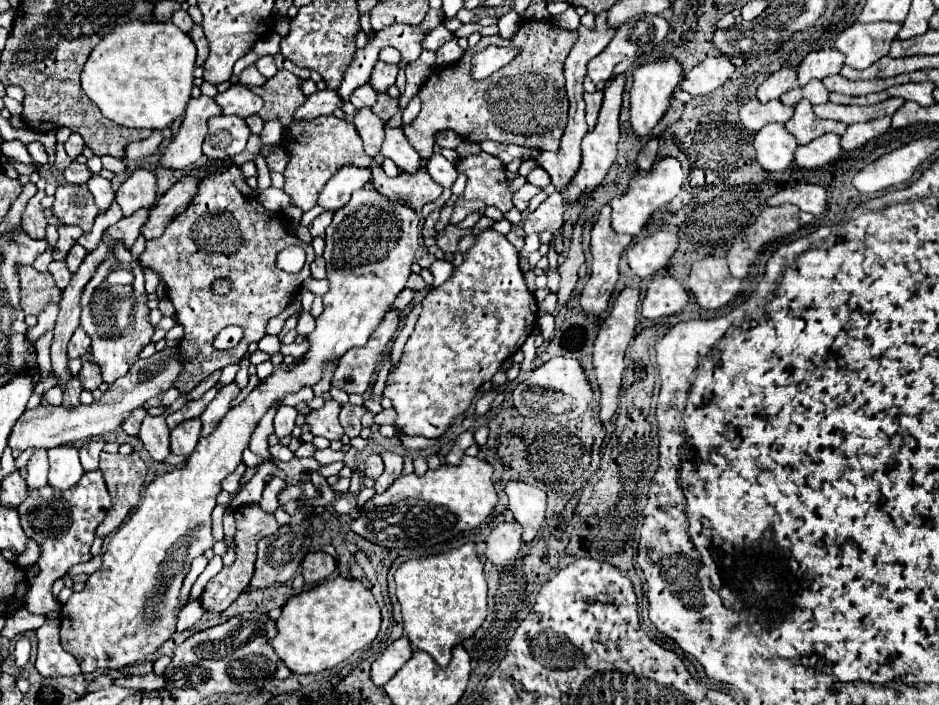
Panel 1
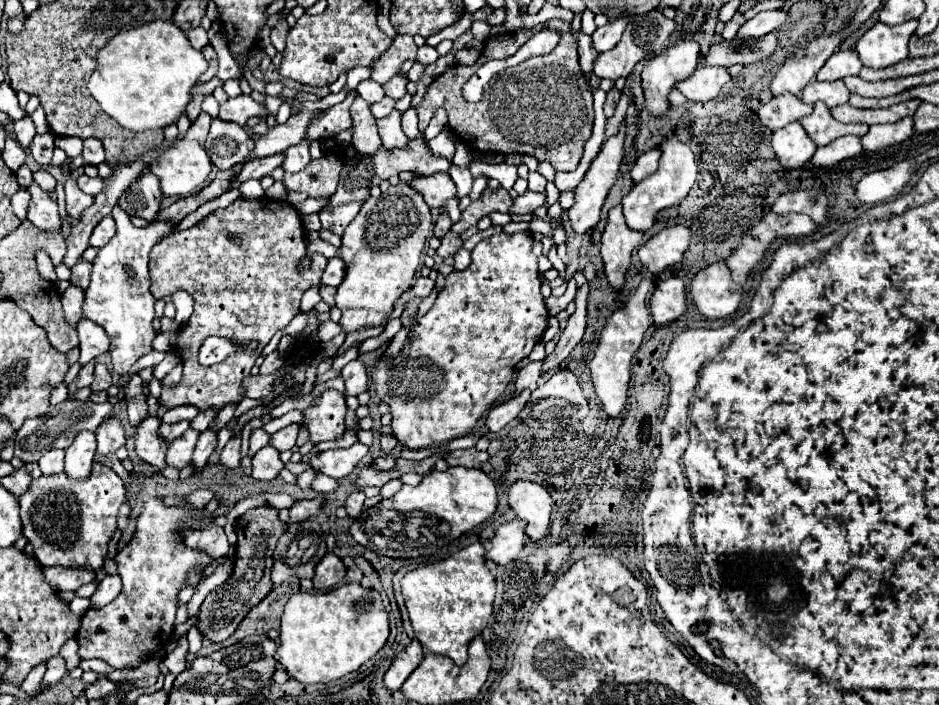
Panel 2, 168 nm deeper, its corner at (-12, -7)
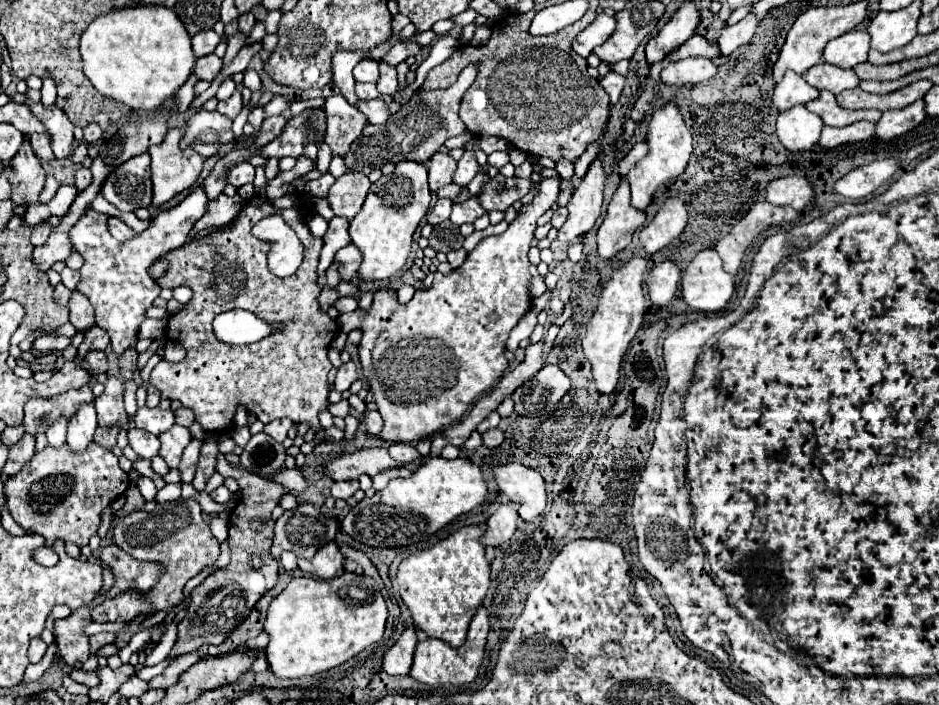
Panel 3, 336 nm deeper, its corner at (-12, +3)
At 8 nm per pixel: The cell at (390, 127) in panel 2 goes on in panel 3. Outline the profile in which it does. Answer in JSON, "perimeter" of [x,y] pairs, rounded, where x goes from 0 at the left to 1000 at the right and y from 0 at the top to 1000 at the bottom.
{"perimeter":[[[399,139],[399,142],[380,142],[382,156],[391,165],[393,176],[410,176],[414,170],[414,156],[412,148],[408,145],[408,139]]]}

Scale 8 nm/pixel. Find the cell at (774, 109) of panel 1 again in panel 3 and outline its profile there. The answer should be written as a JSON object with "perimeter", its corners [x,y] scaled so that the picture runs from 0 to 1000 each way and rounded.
{"perimeter":[[[840,99],[834,113],[825,122],[823,133],[823,148],[827,156],[840,156],[847,148],[857,148],[862,142],[868,142],[872,136],[872,128],[868,122],[862,122],[853,105]]]}

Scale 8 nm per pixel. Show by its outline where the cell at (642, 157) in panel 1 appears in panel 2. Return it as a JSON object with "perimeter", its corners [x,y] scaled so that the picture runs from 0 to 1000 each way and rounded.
{"perimeter":[[[695,210],[695,213],[683,218],[683,221],[678,224],[674,241],[672,241],[674,255],[676,255],[676,258],[683,258],[683,255],[689,252],[691,247],[695,247],[695,244],[700,241],[700,230],[702,230],[702,224],[704,224],[704,213],[702,213],[702,210]]]}

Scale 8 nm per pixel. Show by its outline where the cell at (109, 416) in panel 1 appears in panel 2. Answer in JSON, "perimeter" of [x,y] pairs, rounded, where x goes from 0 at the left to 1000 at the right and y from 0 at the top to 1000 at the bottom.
{"perimeter":[[[73,567],[73,579],[63,579],[61,587],[56,590],[39,590],[27,596],[27,601],[20,607],[18,621],[16,621],[16,647],[22,650],[27,658],[42,655],[42,650],[52,638],[52,635],[73,635],[80,624],[80,618],[86,610],[103,613],[103,607],[122,587],[122,576],[116,573],[99,573],[99,570],[86,570],[86,567]]]}

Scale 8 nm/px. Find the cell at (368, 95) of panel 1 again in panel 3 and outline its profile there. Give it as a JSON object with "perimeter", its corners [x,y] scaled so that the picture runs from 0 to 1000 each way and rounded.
{"perimeter":[[[384,85],[376,96],[376,108],[382,116],[401,116],[401,111],[404,111],[404,88],[399,88],[399,85]]]}

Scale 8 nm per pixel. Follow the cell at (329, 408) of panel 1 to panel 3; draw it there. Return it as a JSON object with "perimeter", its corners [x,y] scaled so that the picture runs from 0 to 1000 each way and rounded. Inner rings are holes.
{"perimeter":[[[326,288],[321,294],[325,299],[312,295],[297,298],[325,349],[323,374],[308,394],[297,394],[286,386],[286,349],[267,332],[272,315],[282,309],[282,304],[289,304],[284,289],[278,295],[261,292],[246,326],[229,326],[212,343],[201,340],[197,349],[176,363],[180,369],[180,383],[171,397],[167,397],[169,406],[201,406],[206,411],[201,431],[186,443],[178,457],[180,482],[195,488],[199,508],[188,516],[178,513],[178,530],[165,530],[165,522],[159,542],[171,553],[174,565],[186,565],[197,579],[203,579],[208,584],[208,596],[218,613],[242,610],[255,576],[280,601],[286,601],[293,593],[308,593],[318,601],[329,599],[331,604],[338,604],[340,582],[350,576],[348,559],[353,548],[348,545],[348,530],[353,525],[353,513],[348,508],[348,494],[361,465],[359,457],[342,440],[338,426],[342,414],[342,406],[338,403],[338,374],[344,340],[331,335],[327,318],[329,296]],[[248,437],[265,440],[286,460],[299,460],[297,474],[286,474],[265,491],[233,485],[227,477],[225,457],[231,445]],[[321,494],[329,494],[329,502],[318,502],[316,496]]]}

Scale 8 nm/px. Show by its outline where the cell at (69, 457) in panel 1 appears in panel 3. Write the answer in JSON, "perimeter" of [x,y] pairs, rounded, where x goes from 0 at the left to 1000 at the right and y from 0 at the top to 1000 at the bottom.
{"perimeter":[[[99,570],[84,576],[84,582],[73,593],[73,610],[71,610],[71,627],[78,641],[88,641],[95,627],[99,627],[99,616],[103,610],[103,584]]]}

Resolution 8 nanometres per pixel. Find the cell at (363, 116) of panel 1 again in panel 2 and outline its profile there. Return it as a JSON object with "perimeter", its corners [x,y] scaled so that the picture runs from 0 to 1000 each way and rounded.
{"perimeter":[[[378,139],[376,150],[374,150],[374,165],[376,165],[376,210],[384,218],[397,218],[401,213],[406,213],[406,196],[401,187],[401,176],[399,167],[395,162],[393,148],[387,139]]]}

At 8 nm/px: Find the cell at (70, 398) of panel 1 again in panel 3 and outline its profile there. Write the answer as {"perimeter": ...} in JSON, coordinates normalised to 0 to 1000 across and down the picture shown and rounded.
{"perimeter":[[[99,460],[97,465],[91,468],[91,482],[84,491],[84,505],[88,508],[88,502],[93,502],[95,496],[112,496],[116,491],[116,477],[112,468],[108,468],[103,460]]]}

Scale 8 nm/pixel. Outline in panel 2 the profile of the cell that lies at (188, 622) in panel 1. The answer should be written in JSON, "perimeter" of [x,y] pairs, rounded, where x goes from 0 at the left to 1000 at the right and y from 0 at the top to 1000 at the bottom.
{"perimeter":[[[203,888],[203,894],[199,896],[199,911],[201,911],[201,925],[210,925],[212,919],[214,919],[214,908],[216,908],[216,902],[214,902],[214,896],[212,896],[212,891],[210,888]]]}

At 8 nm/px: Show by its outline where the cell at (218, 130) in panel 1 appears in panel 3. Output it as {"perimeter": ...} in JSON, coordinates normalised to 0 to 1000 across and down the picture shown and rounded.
{"perimeter":[[[210,156],[197,176],[197,193],[193,196],[193,210],[206,210],[214,221],[227,221],[231,210],[246,201],[246,170],[237,162]]]}

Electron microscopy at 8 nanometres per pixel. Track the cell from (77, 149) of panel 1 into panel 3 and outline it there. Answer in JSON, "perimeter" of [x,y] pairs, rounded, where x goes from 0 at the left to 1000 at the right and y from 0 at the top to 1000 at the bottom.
{"perimeter":[[[95,176],[88,182],[88,201],[91,204],[101,204],[105,196],[108,196],[110,184],[103,179],[103,176]]]}

